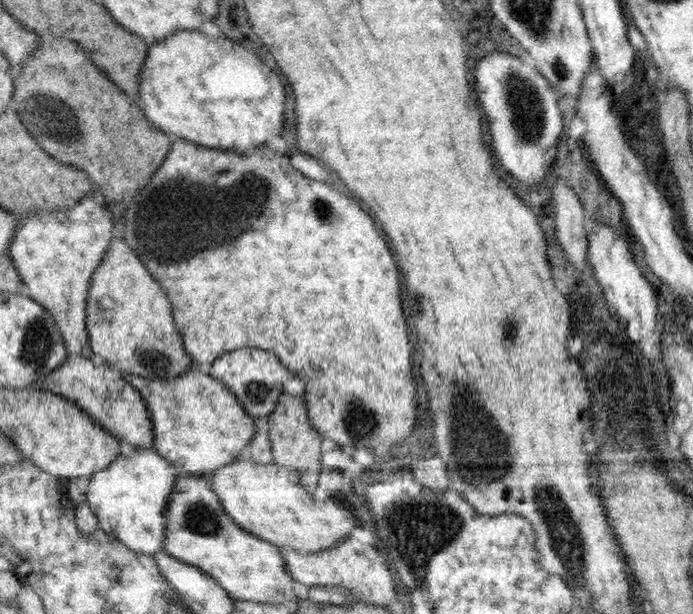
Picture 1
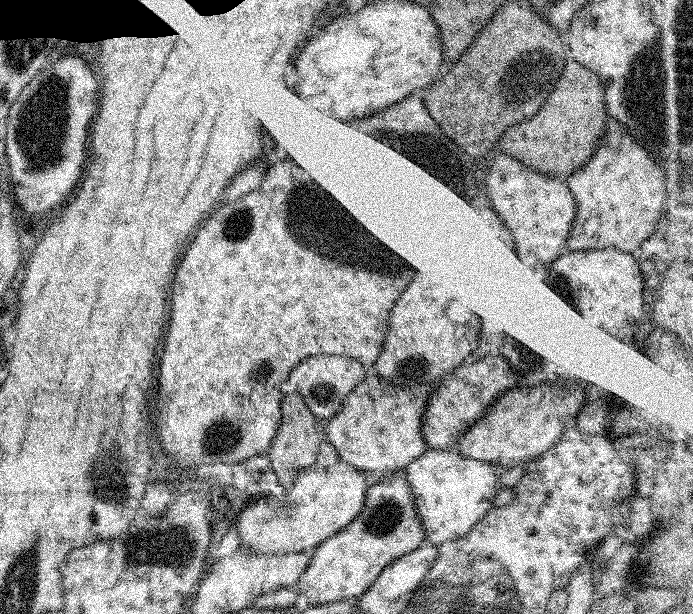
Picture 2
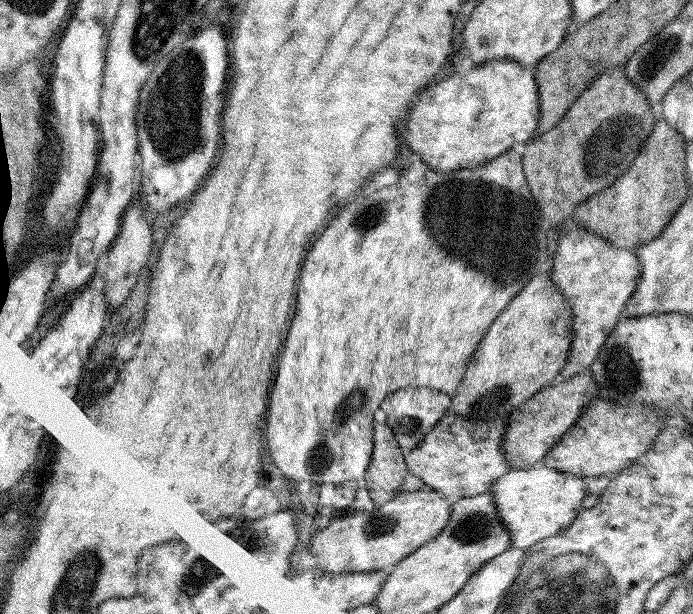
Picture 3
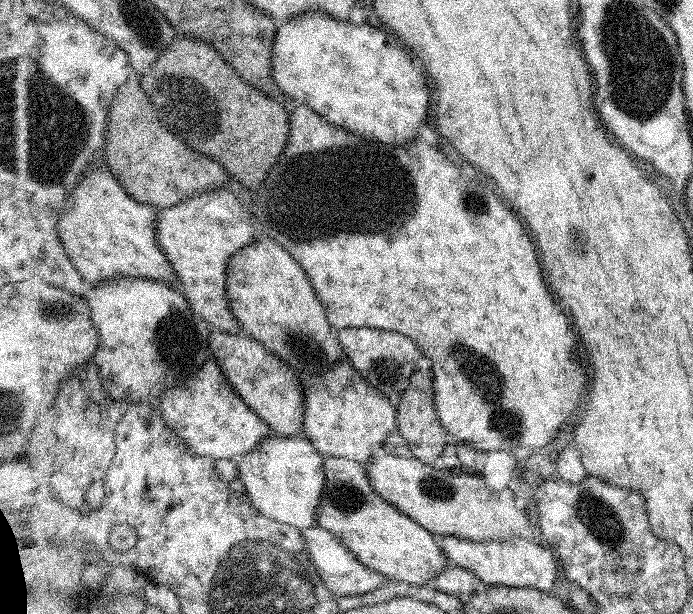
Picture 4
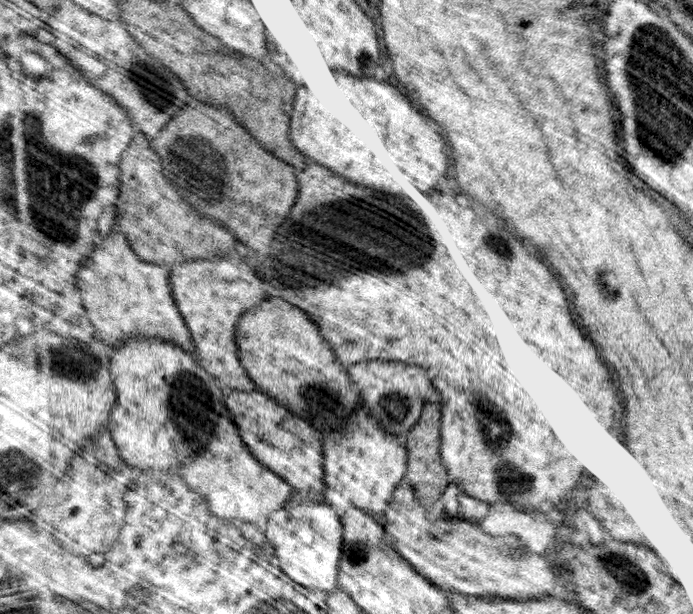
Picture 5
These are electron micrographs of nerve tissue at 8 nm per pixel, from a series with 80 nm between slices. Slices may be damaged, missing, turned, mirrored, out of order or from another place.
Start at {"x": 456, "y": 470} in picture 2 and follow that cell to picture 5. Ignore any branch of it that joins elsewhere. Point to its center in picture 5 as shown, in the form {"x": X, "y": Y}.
{"x": 307, "y": 543}

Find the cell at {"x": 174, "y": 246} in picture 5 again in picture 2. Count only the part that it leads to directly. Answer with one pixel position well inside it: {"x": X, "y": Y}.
{"x": 568, "y": 129}

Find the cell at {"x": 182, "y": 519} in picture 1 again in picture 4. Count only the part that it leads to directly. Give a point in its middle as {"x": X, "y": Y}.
{"x": 382, "y": 538}

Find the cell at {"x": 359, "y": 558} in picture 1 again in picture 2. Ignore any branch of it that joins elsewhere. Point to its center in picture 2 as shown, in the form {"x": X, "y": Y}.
{"x": 235, "y": 582}

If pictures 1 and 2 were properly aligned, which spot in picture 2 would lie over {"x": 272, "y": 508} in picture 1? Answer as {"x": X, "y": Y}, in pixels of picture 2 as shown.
{"x": 326, "y": 505}

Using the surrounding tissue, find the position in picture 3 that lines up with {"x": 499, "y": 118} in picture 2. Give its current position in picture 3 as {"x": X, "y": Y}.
{"x": 586, "y": 180}

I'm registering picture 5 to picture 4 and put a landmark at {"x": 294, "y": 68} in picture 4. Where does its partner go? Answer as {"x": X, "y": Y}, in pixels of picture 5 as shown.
{"x": 304, "y": 126}

